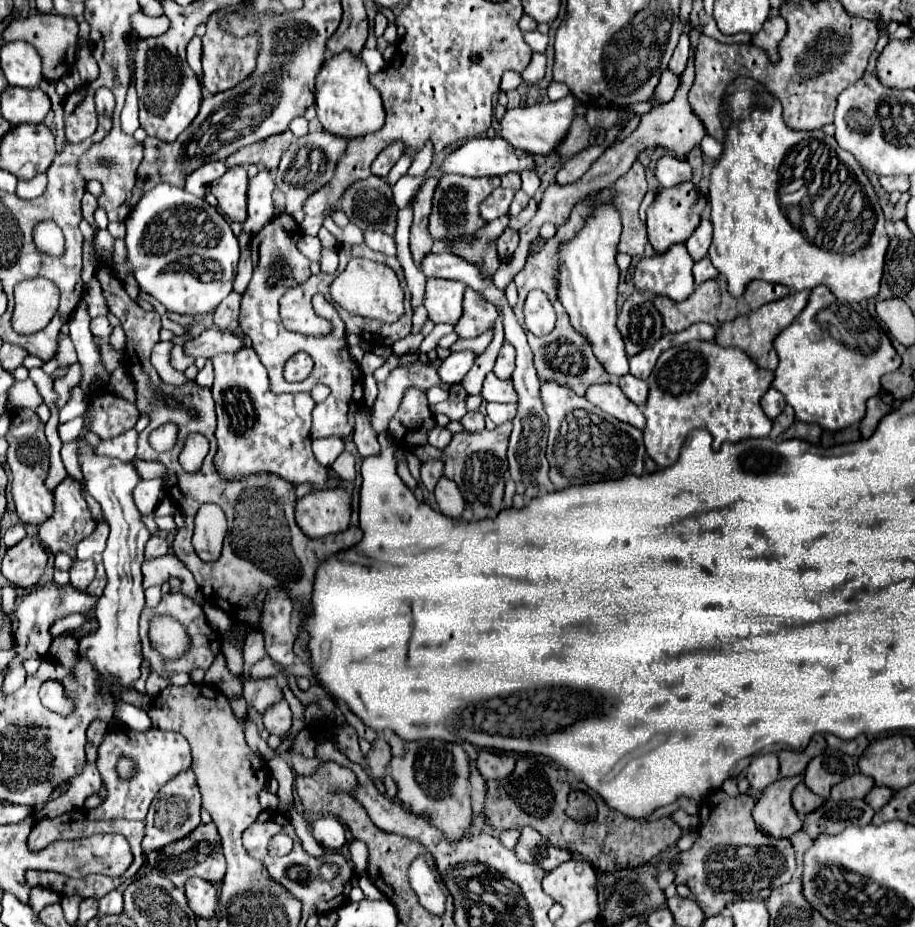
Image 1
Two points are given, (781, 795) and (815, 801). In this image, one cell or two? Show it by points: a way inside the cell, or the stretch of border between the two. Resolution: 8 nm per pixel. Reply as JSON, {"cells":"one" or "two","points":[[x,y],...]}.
{"cells":"two","points":[[804,783],[800,783],[793,790],[792,795],[793,808],[804,819]]}

